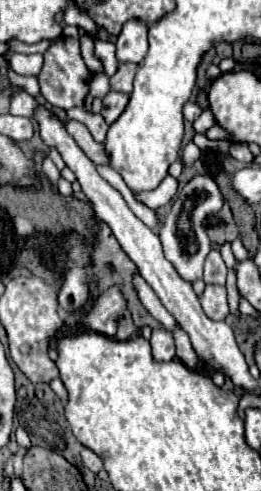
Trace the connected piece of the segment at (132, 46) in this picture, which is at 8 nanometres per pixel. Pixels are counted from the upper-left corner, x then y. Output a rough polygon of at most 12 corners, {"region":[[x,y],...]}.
{"region":[[139,19],[123,25],[117,37],[117,59],[141,63],[149,27]]}

